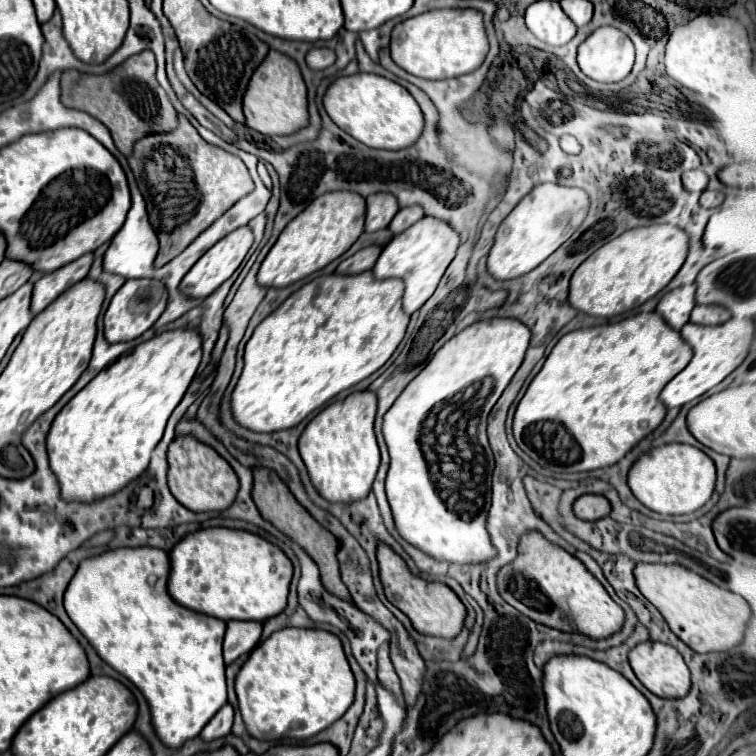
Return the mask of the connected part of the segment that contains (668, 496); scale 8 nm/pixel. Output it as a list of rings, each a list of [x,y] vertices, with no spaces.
[[[664,444],[642,454],[630,468],[628,486],[632,494],[650,510],[658,514],[690,514],[702,508],[712,492],[716,482],[714,462],[698,448],[688,444]]]

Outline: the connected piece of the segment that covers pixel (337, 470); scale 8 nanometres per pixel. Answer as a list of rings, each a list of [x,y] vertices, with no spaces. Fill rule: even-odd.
[[[370,390],[352,392],[344,400],[328,404],[304,428],[298,448],[316,490],[330,502],[352,502],[372,490],[380,466],[380,450],[374,436],[376,394]]]

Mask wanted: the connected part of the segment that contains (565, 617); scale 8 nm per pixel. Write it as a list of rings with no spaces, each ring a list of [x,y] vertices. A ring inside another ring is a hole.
[[[528,530],[520,538],[516,560],[498,570],[496,584],[500,596],[518,612],[562,632],[582,632],[590,638],[606,638],[624,624],[624,610],[610,598],[586,566],[564,548],[546,540],[538,530]]]

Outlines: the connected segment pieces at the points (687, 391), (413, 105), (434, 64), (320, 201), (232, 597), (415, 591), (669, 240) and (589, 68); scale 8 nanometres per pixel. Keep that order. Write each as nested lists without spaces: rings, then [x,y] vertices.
[[[730,318],[728,322],[720,324],[720,326],[696,326],[692,322],[688,322],[682,330],[680,330],[682,338],[692,346],[694,350],[694,358],[690,360],[690,364],[676,374],[662,390],[660,400],[666,404],[666,408],[680,408],[690,400],[700,398],[702,394],[706,394],[708,390],[712,390],[716,384],[720,384],[728,374],[732,374],[748,356],[752,338],[754,338],[754,322],[752,318]]]
[[[358,72],[336,78],[324,94],[324,108],[336,126],[370,148],[408,148],[416,142],[416,138],[420,138],[424,126],[420,106],[412,94],[404,86],[374,74]]]
[[[442,8],[412,16],[392,28],[390,56],[408,74],[426,80],[454,78],[476,70],[488,52],[488,38],[480,10]]]
[[[336,190],[314,198],[304,208],[304,214],[298,214],[270,248],[258,270],[258,284],[266,288],[284,288],[300,278],[322,270],[358,240],[358,236],[364,232],[364,214],[366,200],[356,192]]]
[[[232,528],[196,530],[184,536],[172,548],[170,562],[172,562],[172,570],[170,570],[168,590],[178,604],[190,610],[196,610],[196,612],[202,612],[202,614],[208,614],[226,622],[228,620],[264,622],[266,618],[272,618],[286,608],[294,566],[290,558],[276,544],[264,540],[258,534],[252,534],[246,530],[232,530]]]
[[[388,544],[378,546],[378,562],[380,562],[380,578],[382,578],[388,600],[394,606],[398,606],[412,620],[412,626],[420,634],[454,638],[462,630],[464,618],[466,618],[466,608],[452,588],[448,588],[442,582],[426,582],[420,576],[414,576],[408,570],[406,562]]]
[[[656,224],[626,230],[590,254],[572,274],[568,302],[590,316],[612,318],[638,308],[658,294],[680,270],[688,254],[688,234],[676,226]]]
[[[600,26],[578,46],[578,66],[596,82],[620,82],[634,66],[634,44],[622,30]]]

